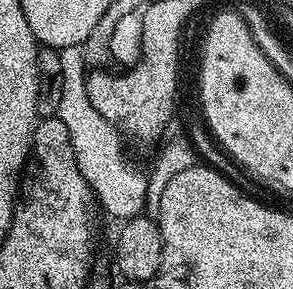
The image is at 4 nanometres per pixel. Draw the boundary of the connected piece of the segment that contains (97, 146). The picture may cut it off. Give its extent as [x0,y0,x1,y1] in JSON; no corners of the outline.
[56,47,147,221]

